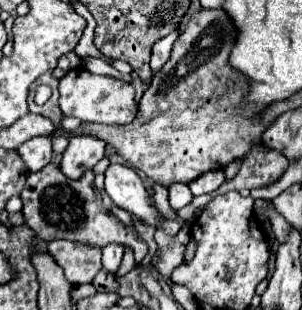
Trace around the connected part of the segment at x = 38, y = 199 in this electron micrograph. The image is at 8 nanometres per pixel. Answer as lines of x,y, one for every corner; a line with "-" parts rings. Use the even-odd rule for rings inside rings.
48,163
40,173
30,173
26,179
26,187
22,191
22,215
26,225
36,231
38,237
52,241
52,239
68,239
68,241
84,241
98,247
104,247
112,241
132,247
134,259
140,263
148,251
148,245
140,239
134,227
126,227
112,211
104,209
102,195
94,189
94,173
86,171
80,179
68,179
56,165
-
50,187
68,187
68,189
50,189

